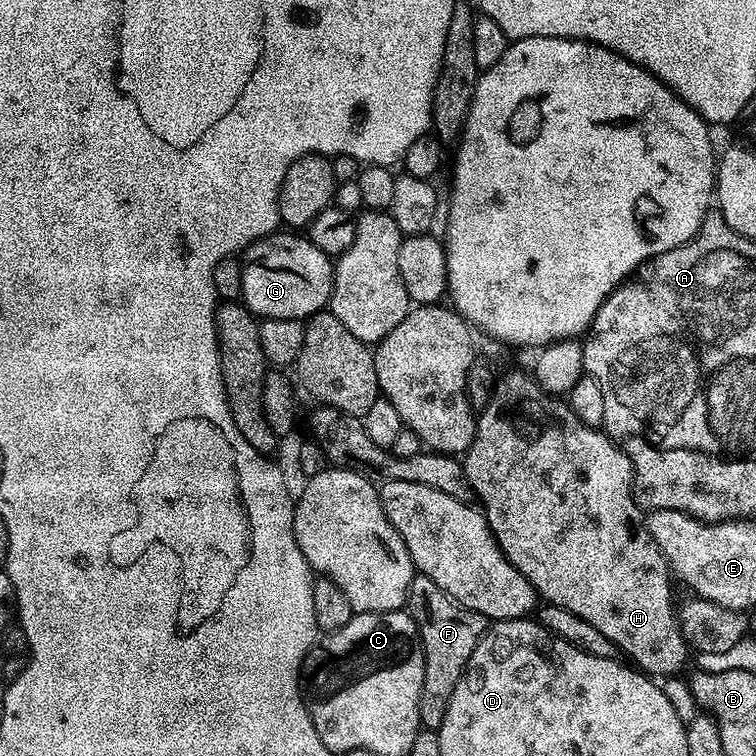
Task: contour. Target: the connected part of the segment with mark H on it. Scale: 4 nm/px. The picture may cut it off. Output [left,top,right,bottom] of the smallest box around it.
[462,372,690,678]

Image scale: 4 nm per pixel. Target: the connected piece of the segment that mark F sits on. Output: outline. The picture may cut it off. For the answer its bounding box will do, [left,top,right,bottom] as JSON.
[406,574,490,730]

